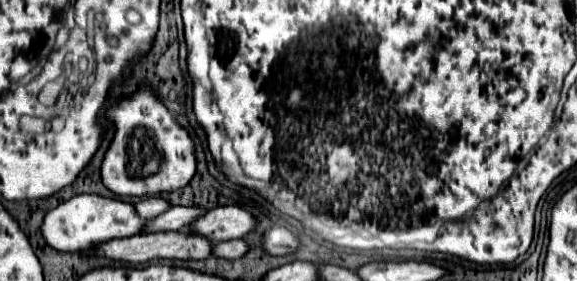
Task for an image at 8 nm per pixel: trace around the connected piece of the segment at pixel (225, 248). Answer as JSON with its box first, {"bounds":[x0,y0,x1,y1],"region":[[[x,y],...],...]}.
{"bounds":[215,239,249,259],"region":[[[231,239],[231,241],[221,241],[215,245],[215,257],[225,257],[225,259],[239,259],[249,251],[249,245],[243,239]]]}

